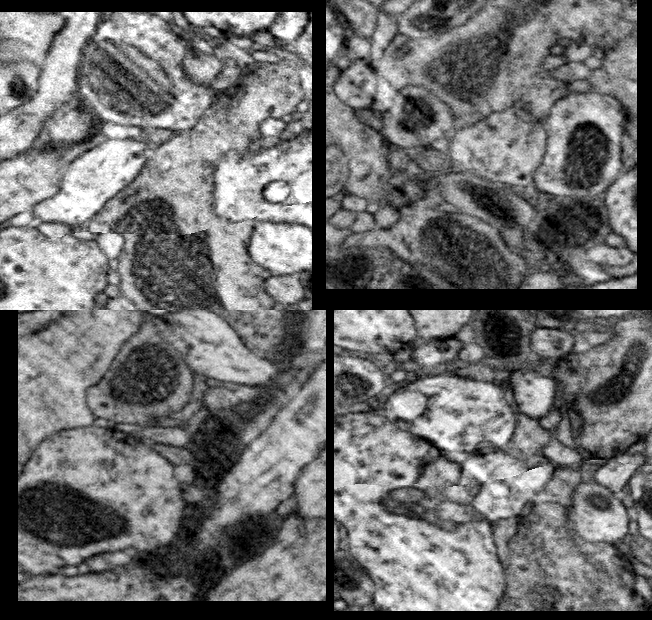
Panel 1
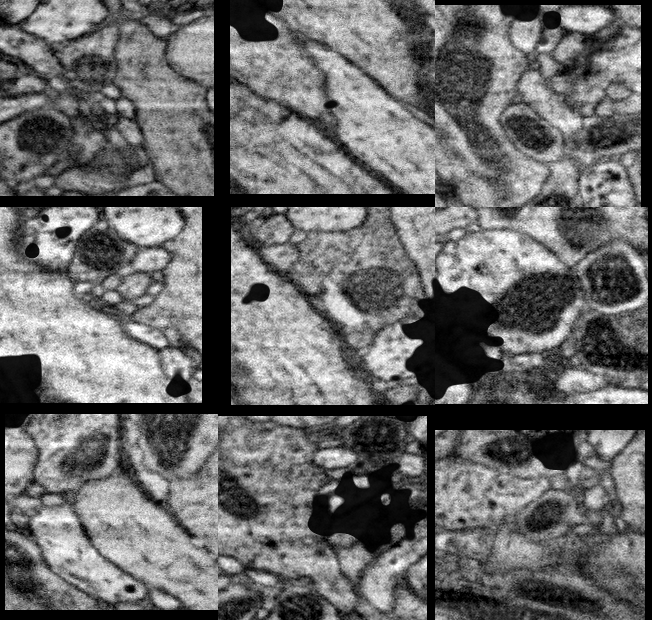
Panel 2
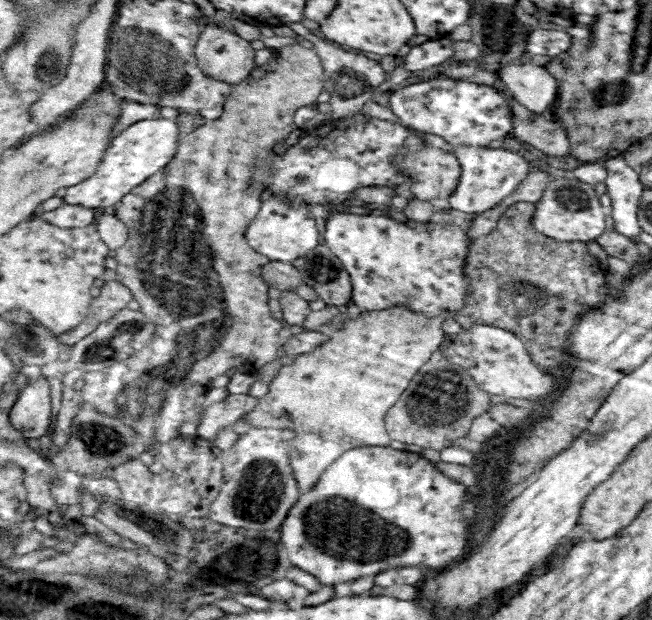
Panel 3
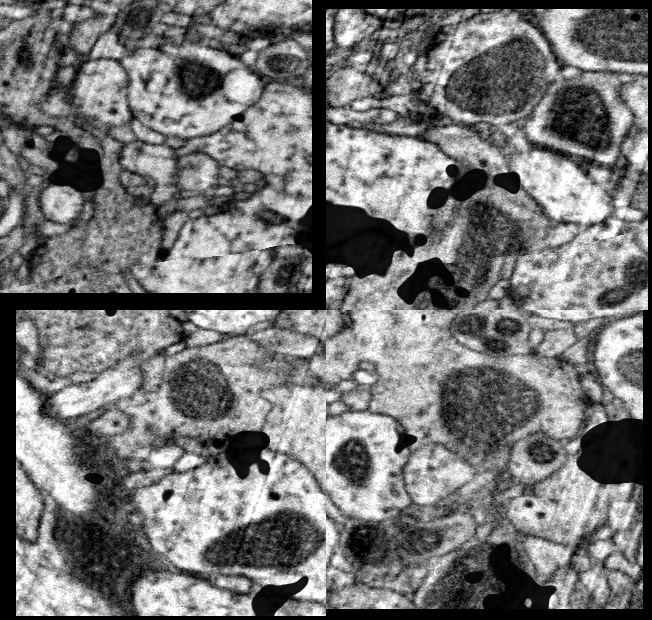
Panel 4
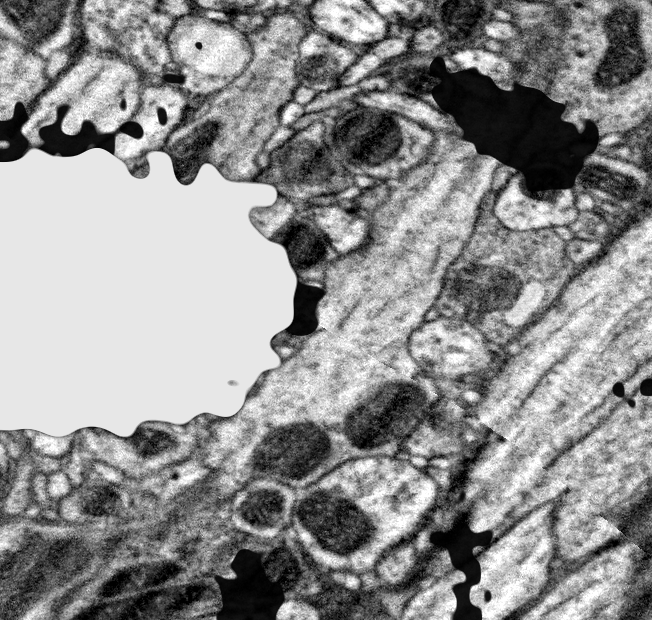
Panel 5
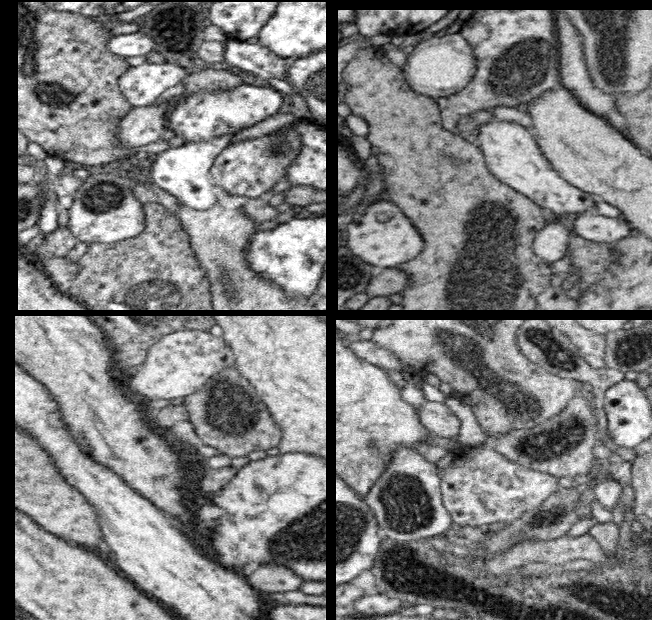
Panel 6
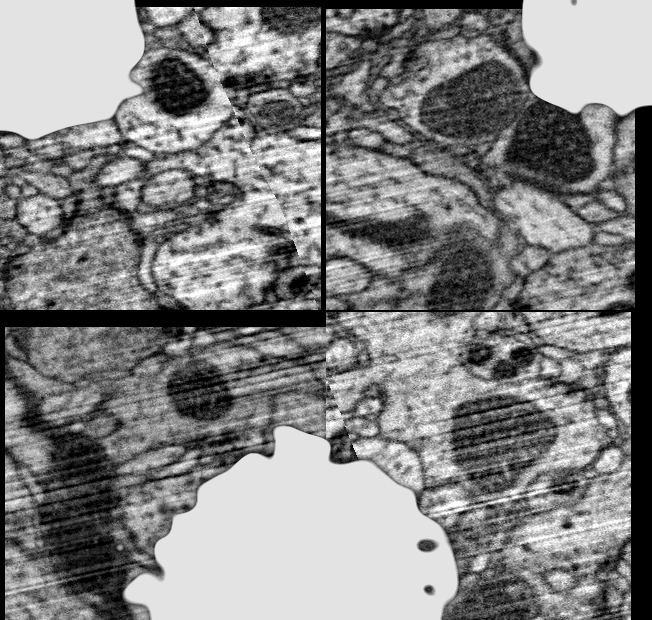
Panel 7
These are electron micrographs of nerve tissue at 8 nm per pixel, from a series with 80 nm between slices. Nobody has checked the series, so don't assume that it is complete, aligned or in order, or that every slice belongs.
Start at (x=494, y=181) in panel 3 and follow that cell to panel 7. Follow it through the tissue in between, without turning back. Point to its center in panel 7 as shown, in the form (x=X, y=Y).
(x=114, y=172)

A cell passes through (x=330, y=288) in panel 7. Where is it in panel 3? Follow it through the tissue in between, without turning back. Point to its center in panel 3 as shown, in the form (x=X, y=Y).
(x=285, y=232)

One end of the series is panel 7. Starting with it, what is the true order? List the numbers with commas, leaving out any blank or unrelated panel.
7, 4, 1, 3, 6, 2, 5

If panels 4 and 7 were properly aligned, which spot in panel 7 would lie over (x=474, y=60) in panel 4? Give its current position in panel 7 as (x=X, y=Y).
(x=450, y=81)

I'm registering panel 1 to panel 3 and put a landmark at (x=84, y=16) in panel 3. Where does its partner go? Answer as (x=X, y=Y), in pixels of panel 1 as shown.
(x=57, y=29)

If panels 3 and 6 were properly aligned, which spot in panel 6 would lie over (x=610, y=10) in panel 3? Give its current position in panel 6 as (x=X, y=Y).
(x=58, y=12)

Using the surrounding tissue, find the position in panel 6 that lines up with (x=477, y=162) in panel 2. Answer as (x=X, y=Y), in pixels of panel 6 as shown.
(x=498, y=374)

